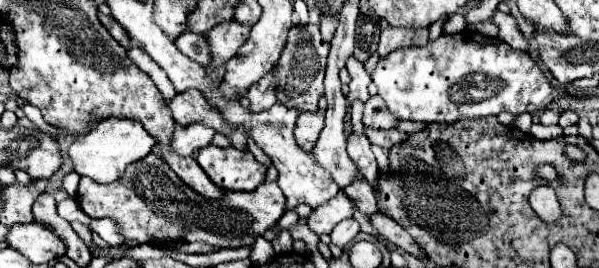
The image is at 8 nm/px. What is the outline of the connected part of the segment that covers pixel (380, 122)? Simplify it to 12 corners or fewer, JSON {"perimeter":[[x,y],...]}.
{"perimeter":[[381,97],[365,103],[363,125],[391,129],[397,117],[391,115]]}

